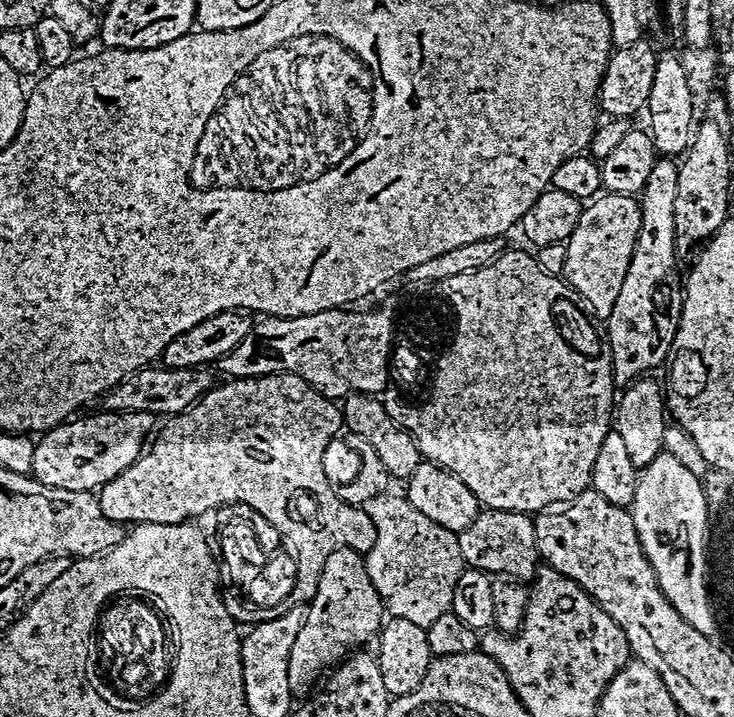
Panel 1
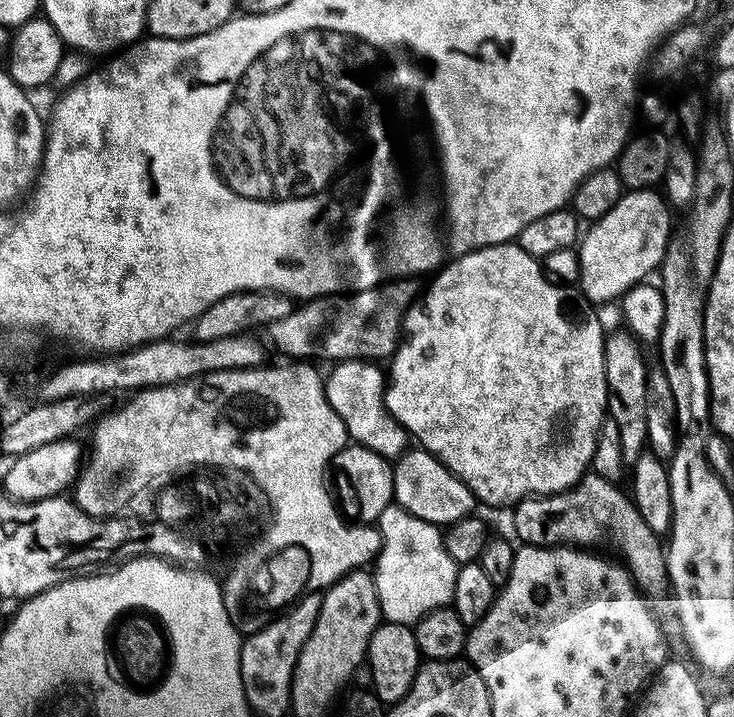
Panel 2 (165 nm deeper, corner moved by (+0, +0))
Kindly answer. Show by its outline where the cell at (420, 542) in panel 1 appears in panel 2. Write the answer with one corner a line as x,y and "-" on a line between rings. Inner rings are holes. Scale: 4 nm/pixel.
395,502
386,510
382,510
378,527
382,543
380,554
374,561
374,577
381,617
389,624
414,626
434,609
451,605
458,565
456,559
446,550
443,531
437,525
410,514

